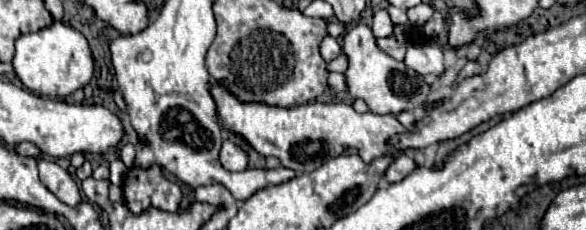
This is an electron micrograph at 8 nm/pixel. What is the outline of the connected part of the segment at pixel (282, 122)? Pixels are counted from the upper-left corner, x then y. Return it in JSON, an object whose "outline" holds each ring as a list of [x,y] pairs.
{"outline":[[[221,83],[211,89],[211,95],[227,129],[245,137],[261,155],[279,157],[283,167],[289,167],[299,175],[319,169],[325,161],[343,155],[347,149],[357,149],[365,163],[383,155],[395,157],[399,151],[389,139],[407,131],[395,115],[375,115],[371,111],[361,115],[345,103],[305,103],[291,109],[269,107],[265,103],[241,103]]]}

